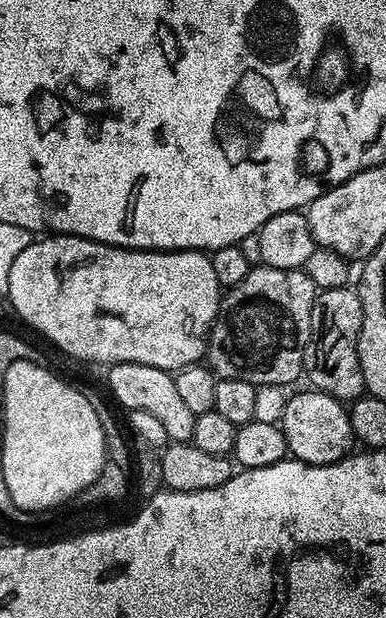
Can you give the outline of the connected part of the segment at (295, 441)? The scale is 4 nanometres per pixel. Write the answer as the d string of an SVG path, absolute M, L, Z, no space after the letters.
M297 392L285 404L279 423L287 438L289 456L308 464L334 464L350 455L355 448L353 427L346 405L325 392Z

